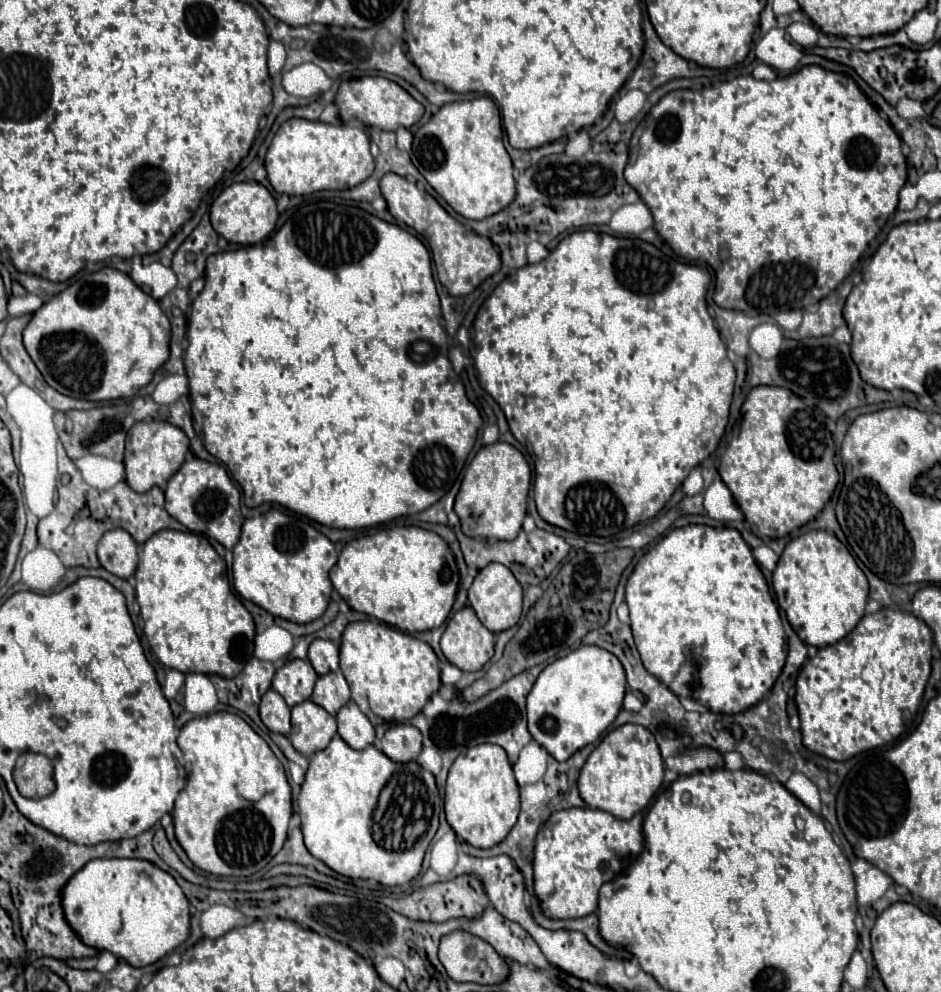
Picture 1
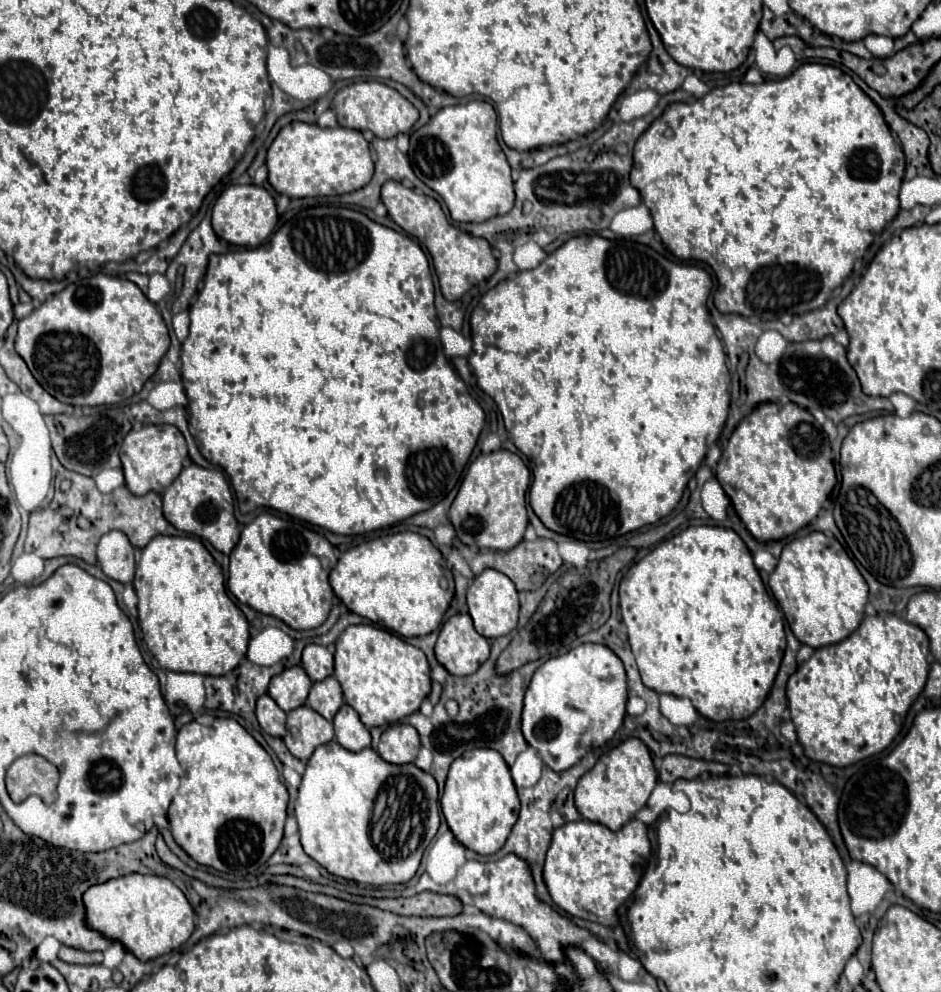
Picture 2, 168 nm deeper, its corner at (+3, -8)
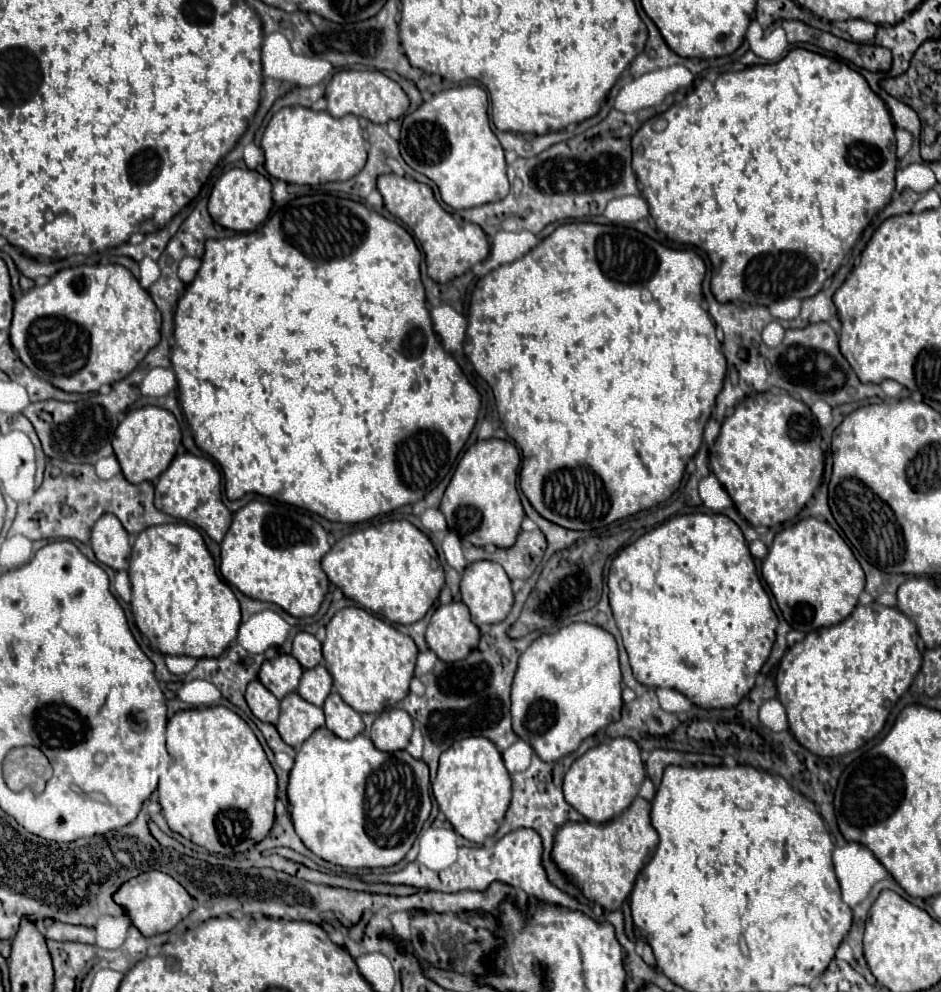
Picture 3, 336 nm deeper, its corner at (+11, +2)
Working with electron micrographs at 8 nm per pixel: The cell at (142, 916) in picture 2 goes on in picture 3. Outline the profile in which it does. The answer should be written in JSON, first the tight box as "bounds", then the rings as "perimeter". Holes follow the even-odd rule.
{"bounds":[114,870,194,936],"perimeter":[[[152,870],[144,872],[126,884],[120,886],[120,890],[114,894],[114,900],[126,908],[126,914],[130,916],[132,924],[144,934],[144,936],[156,936],[170,932],[180,920],[184,920],[194,910],[194,898],[186,892],[182,884],[178,884],[172,876]]]}

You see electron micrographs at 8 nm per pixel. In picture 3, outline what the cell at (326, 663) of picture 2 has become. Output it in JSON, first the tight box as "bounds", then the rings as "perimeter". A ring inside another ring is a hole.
{"bounds":[292,632,322,668],"perimeter":[[[298,632],[294,638],[292,656],[296,656],[296,660],[302,664],[302,668],[314,668],[322,662],[322,646],[312,634]]]}

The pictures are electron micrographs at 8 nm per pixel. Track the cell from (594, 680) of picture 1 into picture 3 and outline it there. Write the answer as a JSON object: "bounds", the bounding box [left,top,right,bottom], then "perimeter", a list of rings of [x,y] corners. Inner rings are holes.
{"bounds":[512,622,622,762],"perimeter":[[[574,622],[554,634],[542,634],[518,658],[518,670],[512,682],[512,728],[526,740],[544,762],[556,762],[572,754],[584,738],[620,720],[622,710],[622,674],[618,664],[618,646],[610,632],[588,622]]]}

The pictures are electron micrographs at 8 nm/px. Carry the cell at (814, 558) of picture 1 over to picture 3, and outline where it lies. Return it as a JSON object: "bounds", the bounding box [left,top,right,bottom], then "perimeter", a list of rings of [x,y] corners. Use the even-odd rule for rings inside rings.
{"bounds":[762,518,866,632],"perimeter":[[[804,518],[776,534],[762,562],[762,578],[770,586],[786,622],[800,632],[842,622],[856,608],[866,584],[864,570],[842,536],[816,518]]]}

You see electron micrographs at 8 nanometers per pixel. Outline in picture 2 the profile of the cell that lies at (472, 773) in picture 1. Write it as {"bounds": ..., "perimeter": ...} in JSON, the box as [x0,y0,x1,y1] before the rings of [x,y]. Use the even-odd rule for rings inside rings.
{"bounds":[440,748,520,854],"perimeter":[[[476,748],[464,752],[450,766],[440,806],[452,834],[460,844],[476,854],[494,854],[504,846],[518,818],[520,800],[504,758],[492,748]]]}

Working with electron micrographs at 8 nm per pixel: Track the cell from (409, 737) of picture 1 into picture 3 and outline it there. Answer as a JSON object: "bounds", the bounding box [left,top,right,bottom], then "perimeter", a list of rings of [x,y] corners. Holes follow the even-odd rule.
{"bounds":[370,708,414,752],"perimeter":[[[390,708],[374,720],[370,740],[382,752],[396,752],[408,746],[412,730],[414,726],[410,714],[400,708]]]}

